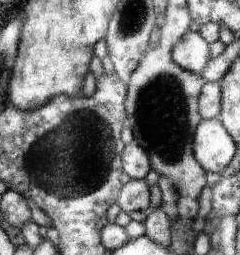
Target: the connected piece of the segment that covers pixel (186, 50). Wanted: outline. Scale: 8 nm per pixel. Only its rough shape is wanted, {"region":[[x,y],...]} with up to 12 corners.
{"region":[[190,32],[173,50],[174,63],[202,76],[210,46]]}

